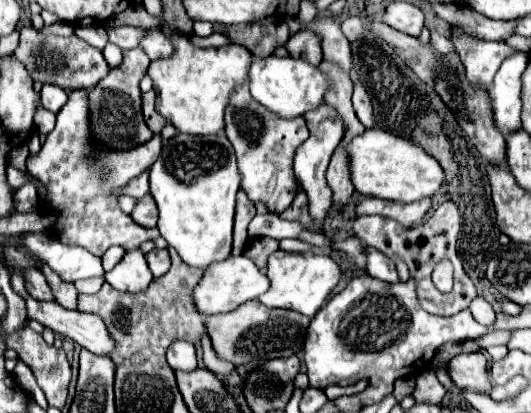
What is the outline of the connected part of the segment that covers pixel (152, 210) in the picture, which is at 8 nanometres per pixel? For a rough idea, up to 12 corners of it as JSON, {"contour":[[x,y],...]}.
{"contour":[[150,193],[136,201],[132,219],[156,227],[158,207]]}

